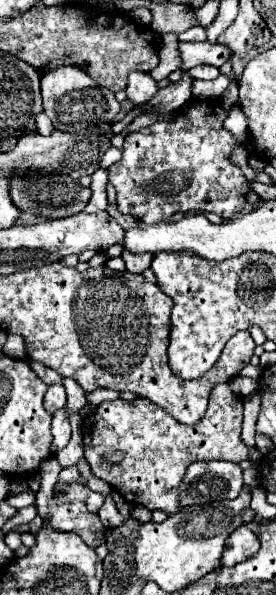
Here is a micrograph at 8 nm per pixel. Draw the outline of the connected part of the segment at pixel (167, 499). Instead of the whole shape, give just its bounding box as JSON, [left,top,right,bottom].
[84,384,248,514]

